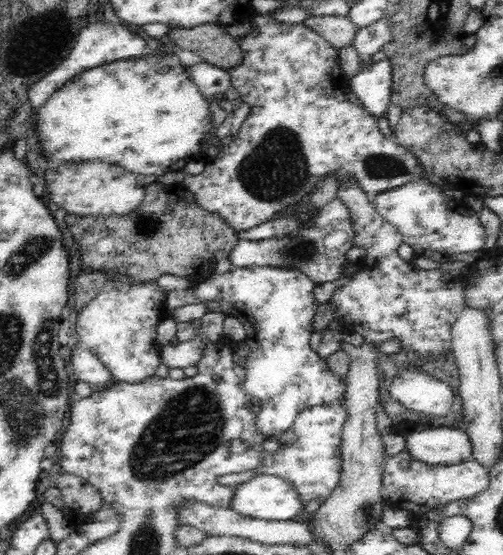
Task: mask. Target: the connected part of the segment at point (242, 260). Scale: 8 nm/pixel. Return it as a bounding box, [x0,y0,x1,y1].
[228,196,356,284]

